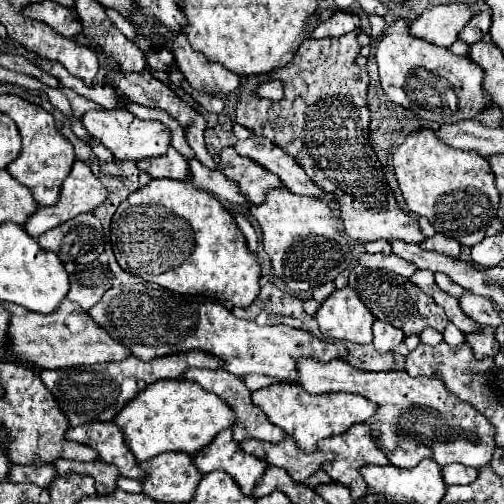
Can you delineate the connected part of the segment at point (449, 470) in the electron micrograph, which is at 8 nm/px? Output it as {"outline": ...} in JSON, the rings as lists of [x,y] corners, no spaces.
{"outline":[[[445,465],[443,467],[443,481],[445,485],[469,485],[473,483],[477,477],[477,471],[465,465]]]}

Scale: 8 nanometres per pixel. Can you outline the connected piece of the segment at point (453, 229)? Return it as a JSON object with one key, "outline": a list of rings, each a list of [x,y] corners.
{"outline":[[[421,129],[417,133],[411,133],[395,149],[393,169],[397,175],[397,183],[403,193],[405,205],[411,213],[427,217],[437,233],[445,233],[447,237],[457,239],[465,247],[473,247],[479,241],[483,241],[485,229],[497,217],[497,207],[499,207],[499,191],[495,189],[495,175],[489,173],[489,167],[485,165],[485,157],[477,153],[461,151],[461,149],[449,149],[449,145],[441,145],[441,141],[433,137],[433,133],[429,133],[427,129]]]}

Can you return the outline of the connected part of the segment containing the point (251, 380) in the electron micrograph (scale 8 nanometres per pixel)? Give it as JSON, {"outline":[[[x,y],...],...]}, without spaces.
{"outline":[[[245,375],[245,385],[249,391],[257,391],[257,389],[263,389],[263,387],[269,387],[273,383],[279,383],[281,379],[277,377],[265,377],[265,375]]]}

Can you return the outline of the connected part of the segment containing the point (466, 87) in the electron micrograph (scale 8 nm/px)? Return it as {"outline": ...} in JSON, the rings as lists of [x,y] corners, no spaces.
{"outline":[[[397,19],[387,31],[385,35],[379,39],[379,45],[377,45],[377,51],[375,51],[375,61],[377,61],[377,67],[379,67],[379,79],[381,79],[381,89],[383,93],[389,97],[391,103],[395,105],[401,105],[409,111],[413,111],[415,115],[419,117],[429,117],[429,121],[465,121],[465,119],[473,119],[477,117],[477,113],[485,107],[485,105],[491,105],[489,97],[485,97],[481,93],[481,69],[477,69],[477,65],[473,65],[473,61],[469,61],[469,57],[457,57],[453,55],[449,49],[441,49],[437,45],[429,45],[427,41],[417,41],[415,37],[409,37],[409,21],[407,19]]]}

